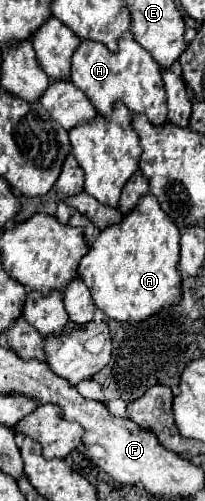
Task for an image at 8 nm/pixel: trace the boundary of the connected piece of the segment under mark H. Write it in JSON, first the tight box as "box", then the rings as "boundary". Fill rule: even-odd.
{"box":[71,35,167,125],"boundary":[[[129,35],[119,39],[117,53],[111,53],[101,43],[81,41],[81,45],[73,55],[71,81],[89,97],[89,101],[95,105],[101,117],[111,117],[115,101],[123,99],[123,103],[129,107],[131,113],[147,115],[147,119],[153,125],[167,123],[167,97],[163,89],[163,79],[161,79],[161,67],[157,65],[157,61],[153,61],[151,53],[145,51]]]}

